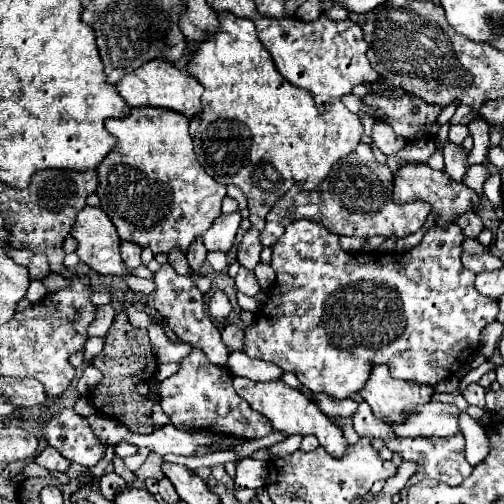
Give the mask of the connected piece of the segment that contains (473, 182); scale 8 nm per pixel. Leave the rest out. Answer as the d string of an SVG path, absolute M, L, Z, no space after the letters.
M480 164L472 166L472 168L466 170L466 174L464 174L464 184L466 184L468 188L472 188L474 192L478 192L478 194L482 194L482 184L484 184L486 180L488 180L488 172L486 172L486 168L480 166Z

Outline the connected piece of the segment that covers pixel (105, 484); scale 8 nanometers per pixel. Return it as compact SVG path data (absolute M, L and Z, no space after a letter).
M110 472L110 474L104 474L104 476L100 478L100 488L102 488L102 494L104 494L110 502L114 502L118 490L128 488L128 484L126 484L116 472Z

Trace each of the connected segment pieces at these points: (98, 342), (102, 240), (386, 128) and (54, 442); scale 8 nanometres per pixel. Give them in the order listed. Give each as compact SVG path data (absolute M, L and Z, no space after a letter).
M90 337L85 344L84 361L90 365L94 356L103 349L105 337Z
M84 206L80 210L80 214L76 216L76 224L72 228L72 236L78 240L76 254L80 256L80 260L86 266L90 266L92 270L96 270L102 276L122 278L132 292L138 292L138 294L152 294L154 292L154 281L152 279L136 278L136 276L132 276L126 270L126 266L124 266L124 262L120 258L120 236L116 232L116 226L108 220L108 216L100 208Z
M378 122L374 124L374 130L372 130L372 140L374 140L374 146L384 154L384 156L396 156L406 144L408 140L404 140L402 136L398 136L390 124L386 122Z
M60 410L40 426L48 444L80 466L98 464L106 452L106 446L92 436L88 422L74 410Z

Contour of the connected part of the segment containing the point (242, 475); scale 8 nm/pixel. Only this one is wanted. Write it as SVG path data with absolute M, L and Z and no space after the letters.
M244 458L236 464L236 476L234 482L238 488L264 488L264 472L266 472L266 460L254 460Z

